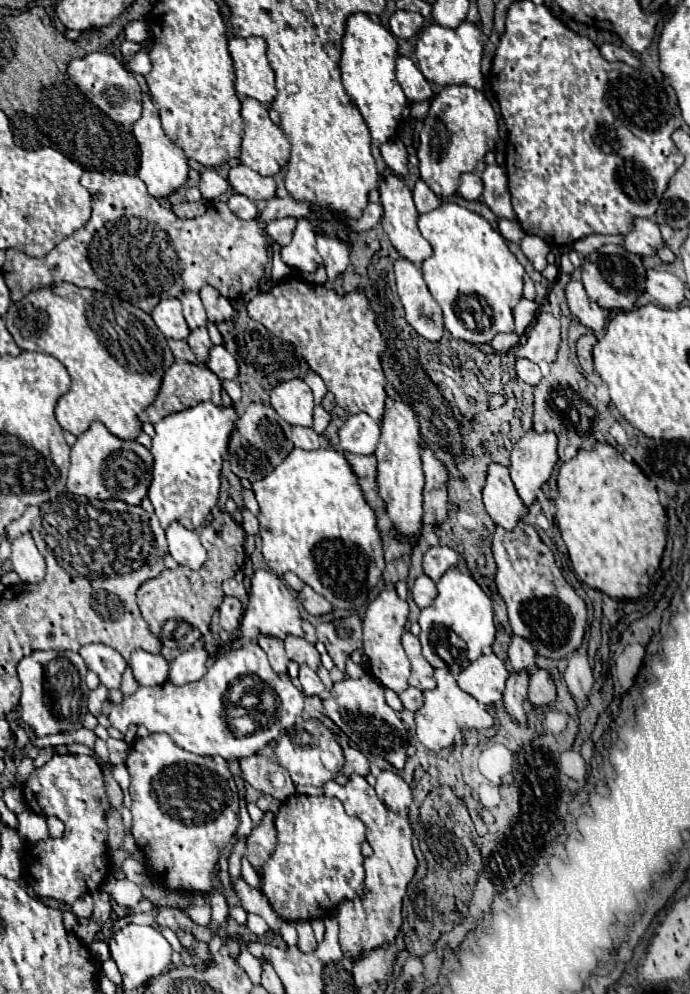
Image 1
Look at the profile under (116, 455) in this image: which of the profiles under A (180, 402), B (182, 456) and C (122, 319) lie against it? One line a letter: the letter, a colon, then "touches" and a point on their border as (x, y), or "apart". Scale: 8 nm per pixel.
A: apart
B: touches (151, 471)
C: touches (107, 430)

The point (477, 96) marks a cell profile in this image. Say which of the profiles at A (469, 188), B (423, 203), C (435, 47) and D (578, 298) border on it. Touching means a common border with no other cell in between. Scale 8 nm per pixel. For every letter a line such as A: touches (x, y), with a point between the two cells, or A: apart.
A: touches (461, 174)
B: touches (430, 188)
C: touches (461, 84)
D: apart

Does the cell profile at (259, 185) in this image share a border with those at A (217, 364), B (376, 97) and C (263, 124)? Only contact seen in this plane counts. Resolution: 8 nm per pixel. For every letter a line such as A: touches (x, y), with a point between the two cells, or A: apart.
A: apart
B: apart
C: touches (255, 170)

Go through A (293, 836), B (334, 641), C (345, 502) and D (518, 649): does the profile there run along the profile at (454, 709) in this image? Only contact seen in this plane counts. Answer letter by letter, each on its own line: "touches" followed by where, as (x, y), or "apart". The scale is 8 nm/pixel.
A: apart
B: apart
C: apart
D: apart

